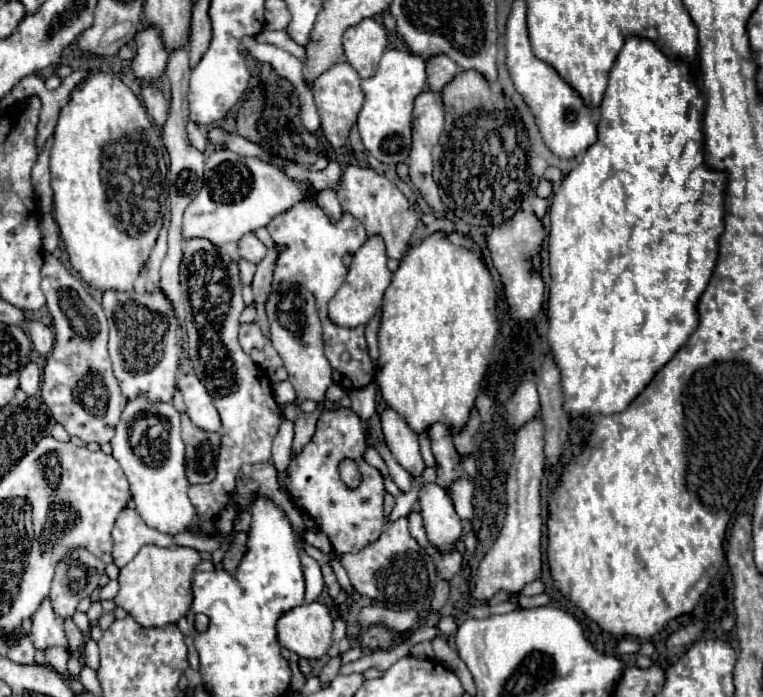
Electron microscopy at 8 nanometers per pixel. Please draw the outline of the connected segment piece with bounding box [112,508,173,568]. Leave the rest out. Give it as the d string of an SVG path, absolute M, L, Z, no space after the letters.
M132 508L122 510L112 530L112 538L114 538L114 564L118 568L126 566L144 544L154 544L160 547L173 545L171 536L146 526L146 522L142 522L138 512Z

